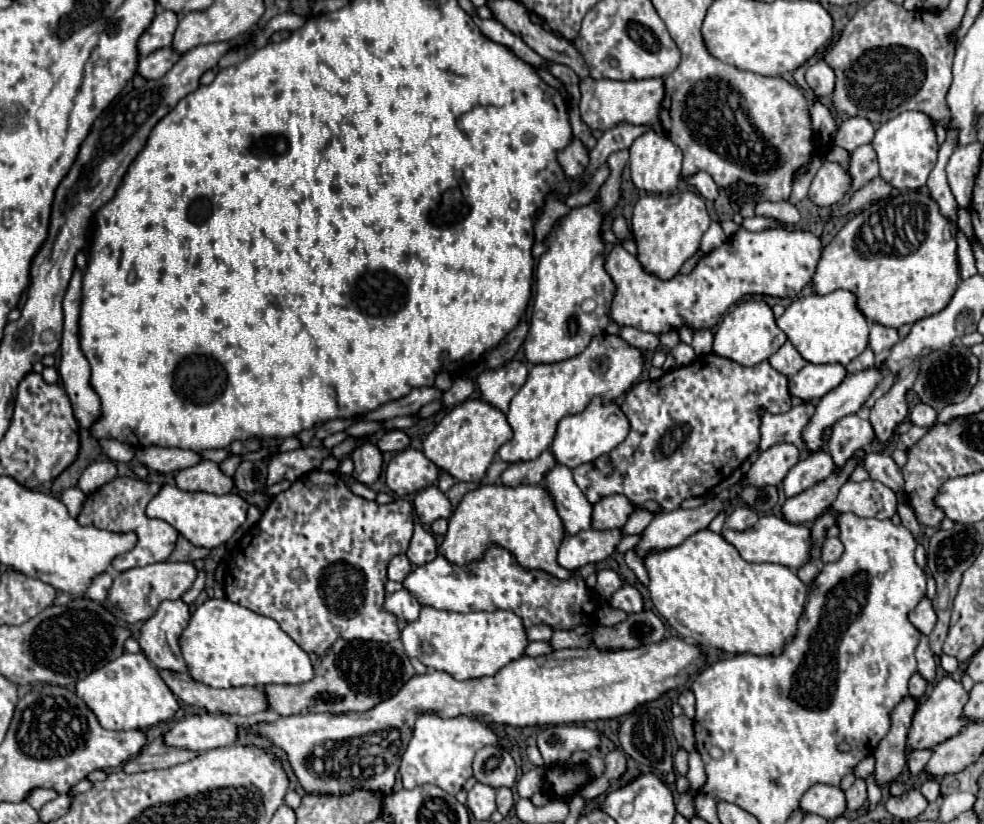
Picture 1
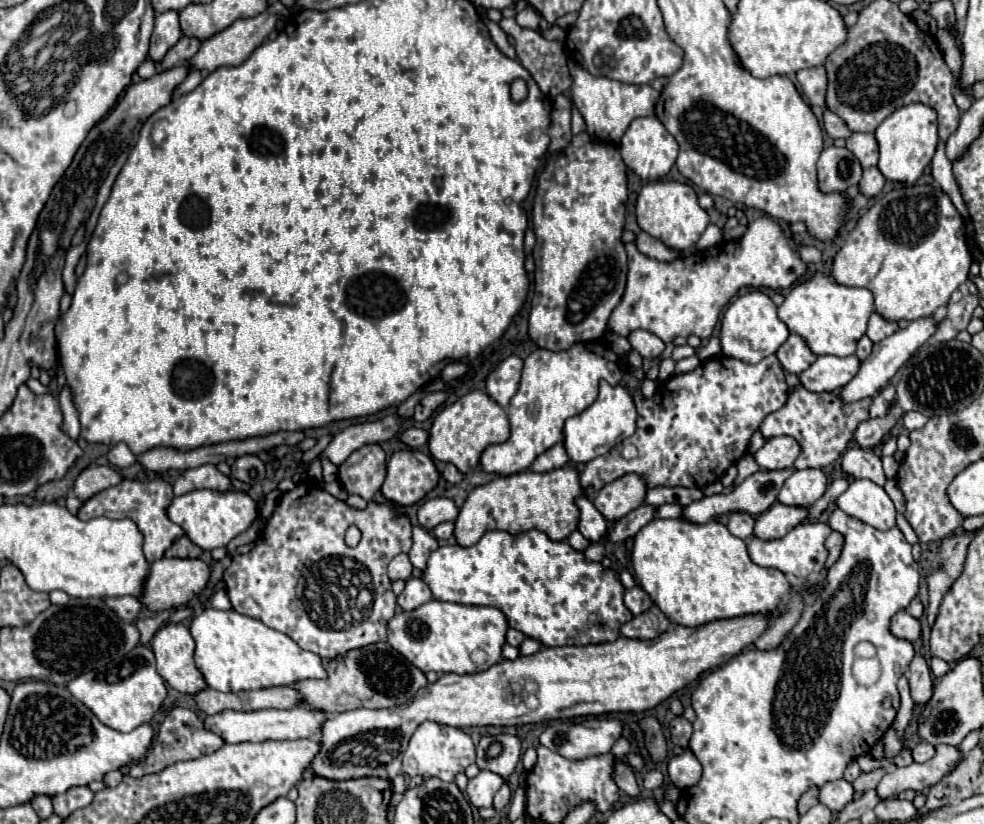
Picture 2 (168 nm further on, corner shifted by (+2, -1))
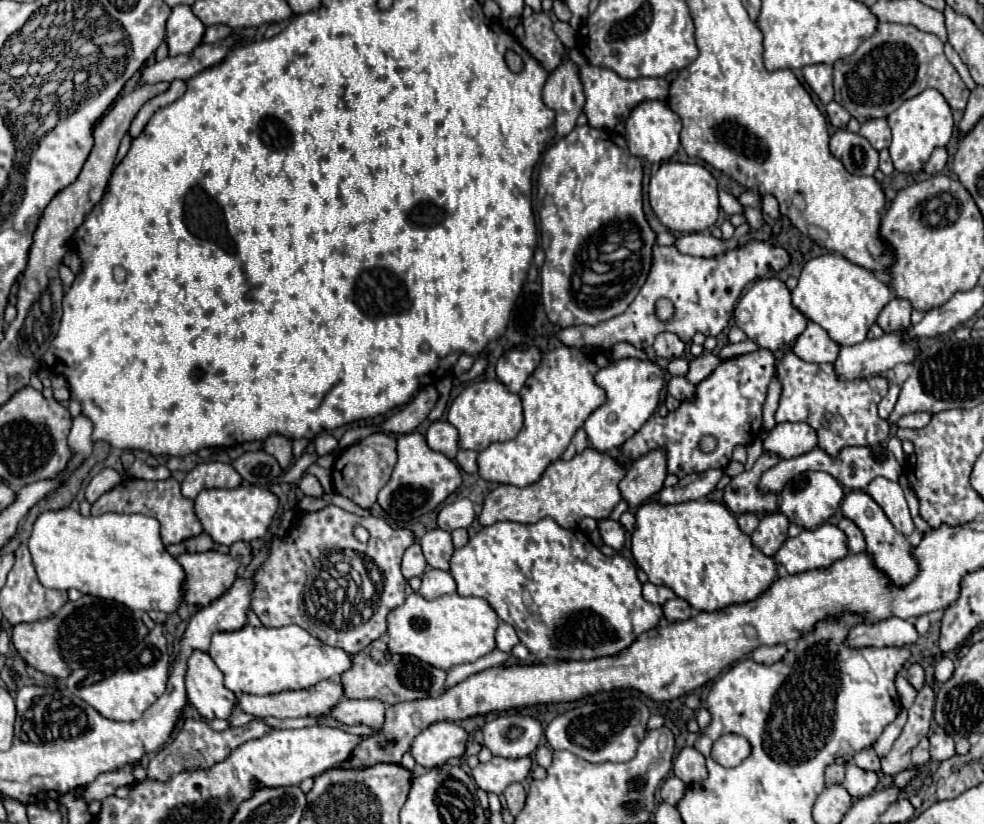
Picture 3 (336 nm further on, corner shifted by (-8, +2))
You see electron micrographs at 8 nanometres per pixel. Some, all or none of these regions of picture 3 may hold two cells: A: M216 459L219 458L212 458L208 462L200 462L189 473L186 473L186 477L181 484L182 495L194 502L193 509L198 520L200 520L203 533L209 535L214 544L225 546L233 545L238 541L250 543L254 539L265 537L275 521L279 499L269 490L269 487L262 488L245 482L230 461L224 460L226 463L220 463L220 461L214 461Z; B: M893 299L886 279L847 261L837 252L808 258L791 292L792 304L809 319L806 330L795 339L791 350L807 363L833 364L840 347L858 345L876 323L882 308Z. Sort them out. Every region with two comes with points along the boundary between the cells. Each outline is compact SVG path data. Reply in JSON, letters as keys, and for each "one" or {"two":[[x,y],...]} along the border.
{"A":{"two":[[244,481],[233,488],[205,488],[193,500]]},"B":{"two":[[809,321],[812,320],[817,323],[840,346]]}}

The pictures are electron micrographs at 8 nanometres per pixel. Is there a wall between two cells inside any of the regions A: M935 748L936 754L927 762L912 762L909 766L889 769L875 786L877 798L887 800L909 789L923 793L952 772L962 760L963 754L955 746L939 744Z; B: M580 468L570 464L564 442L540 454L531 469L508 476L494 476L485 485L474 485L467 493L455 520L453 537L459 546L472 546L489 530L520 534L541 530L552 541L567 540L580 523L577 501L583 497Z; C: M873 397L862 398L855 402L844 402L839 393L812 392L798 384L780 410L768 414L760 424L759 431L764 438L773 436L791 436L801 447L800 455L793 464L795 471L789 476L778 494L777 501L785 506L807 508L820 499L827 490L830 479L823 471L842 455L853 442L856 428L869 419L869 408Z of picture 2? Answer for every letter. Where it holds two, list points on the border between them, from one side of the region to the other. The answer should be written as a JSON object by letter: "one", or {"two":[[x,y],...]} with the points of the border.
{"A":"one","B":{"two":[[569,464],[548,471],[530,470]]},"C":{"two":[[822,469],[806,467],[795,470]]}}

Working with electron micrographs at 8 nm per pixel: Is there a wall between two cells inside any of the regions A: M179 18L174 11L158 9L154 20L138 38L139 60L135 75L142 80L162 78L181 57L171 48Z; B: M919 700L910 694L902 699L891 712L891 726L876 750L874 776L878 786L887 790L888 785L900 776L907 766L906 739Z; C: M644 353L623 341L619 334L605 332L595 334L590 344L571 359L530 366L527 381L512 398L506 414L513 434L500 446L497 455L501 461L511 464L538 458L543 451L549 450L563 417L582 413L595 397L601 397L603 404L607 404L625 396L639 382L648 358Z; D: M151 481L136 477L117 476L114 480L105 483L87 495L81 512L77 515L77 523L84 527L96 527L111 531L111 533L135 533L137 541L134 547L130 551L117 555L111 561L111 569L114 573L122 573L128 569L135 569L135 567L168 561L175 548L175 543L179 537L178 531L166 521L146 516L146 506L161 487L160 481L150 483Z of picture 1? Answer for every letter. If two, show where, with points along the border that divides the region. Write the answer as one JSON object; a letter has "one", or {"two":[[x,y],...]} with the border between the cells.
{"A":{"two":[[170,47],[157,48],[139,58]]},"B":"one","C":"one","D":"one"}

